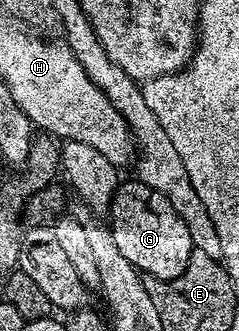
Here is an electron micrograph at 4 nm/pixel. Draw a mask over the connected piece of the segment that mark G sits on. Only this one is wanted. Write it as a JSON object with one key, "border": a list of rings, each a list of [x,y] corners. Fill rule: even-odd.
{"border":[[[124,179],[115,191],[115,197],[111,199],[110,216],[109,227],[118,249],[139,272],[148,277],[165,281],[175,280],[183,273],[191,257],[192,245],[189,231],[186,230],[186,224],[178,216],[177,210],[170,205],[165,196],[162,196],[157,190],[143,185],[139,179]]]}

